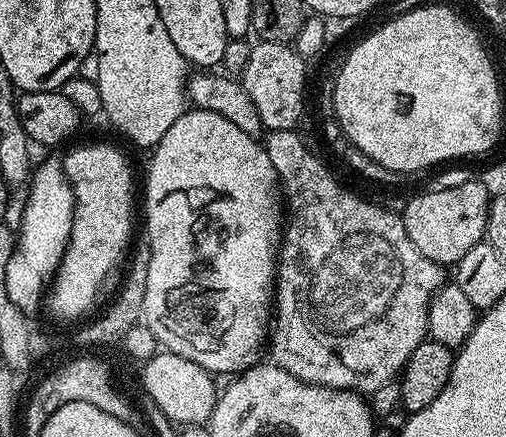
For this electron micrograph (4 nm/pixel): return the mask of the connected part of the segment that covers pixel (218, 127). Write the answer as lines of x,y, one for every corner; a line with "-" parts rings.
195,108
185,109
183,116
178,120
174,120
174,124
170,127
170,132
166,132
166,136
162,136
160,143
151,151
152,163
148,166
148,187
144,190
144,222
148,225
148,234
146,241
150,244
150,273
146,275
146,304
144,305
144,313
142,315
143,325
150,328
150,332
154,332
157,343
167,353
177,354
186,360
190,360
194,364
198,364
202,369
207,370
209,374
216,375
220,372
232,372
239,374
249,370
251,366
257,365
261,361
260,353
265,353
266,343
270,338
270,319
274,314
274,291
276,288
276,267
278,265
278,251
282,241
282,187
280,178
276,175
274,164
270,164
270,156
264,151
263,145
257,139
251,138
246,132
242,132
242,128
237,128
234,124
230,124
230,120
218,116
209,110
197,110

